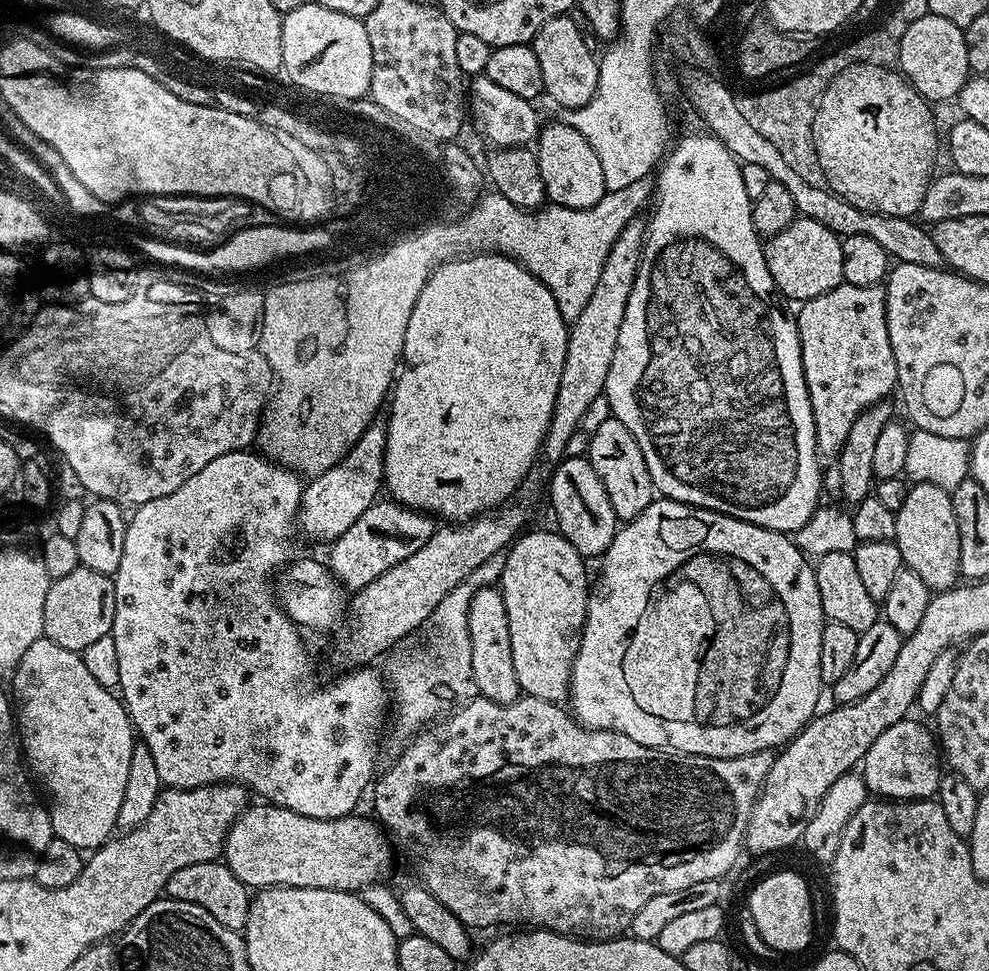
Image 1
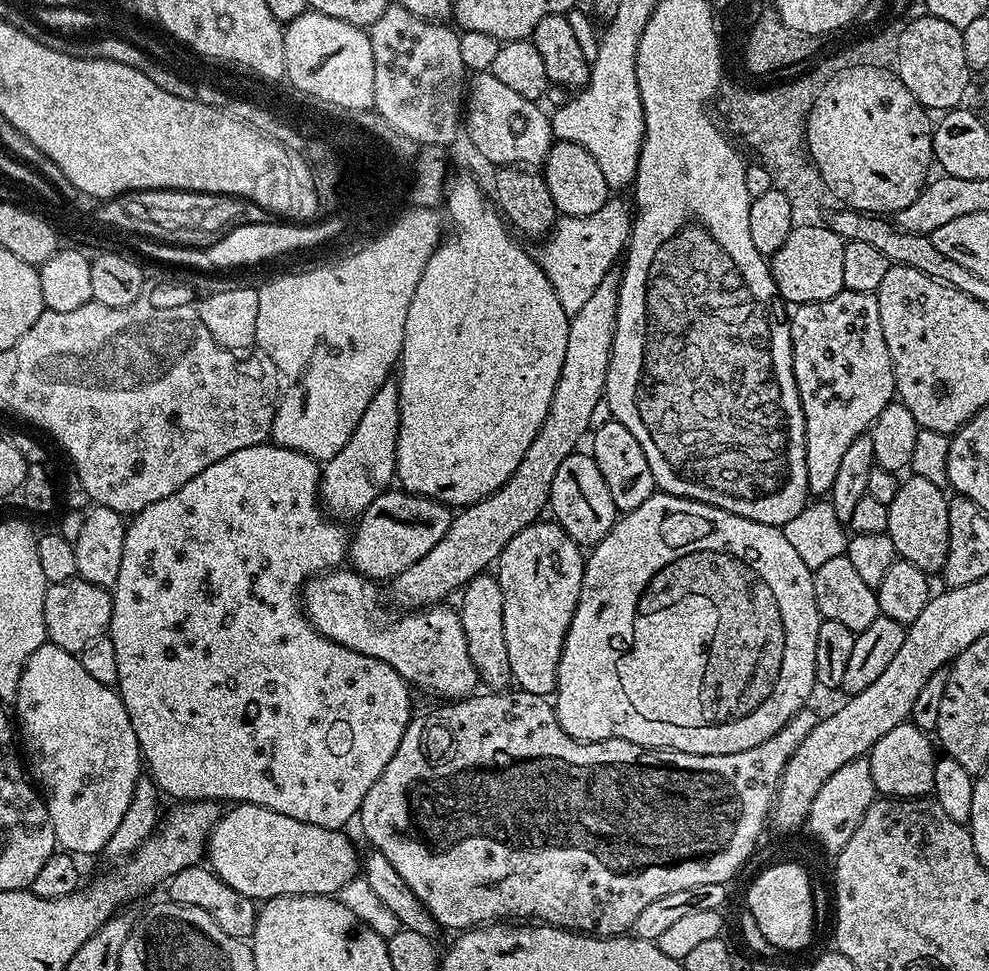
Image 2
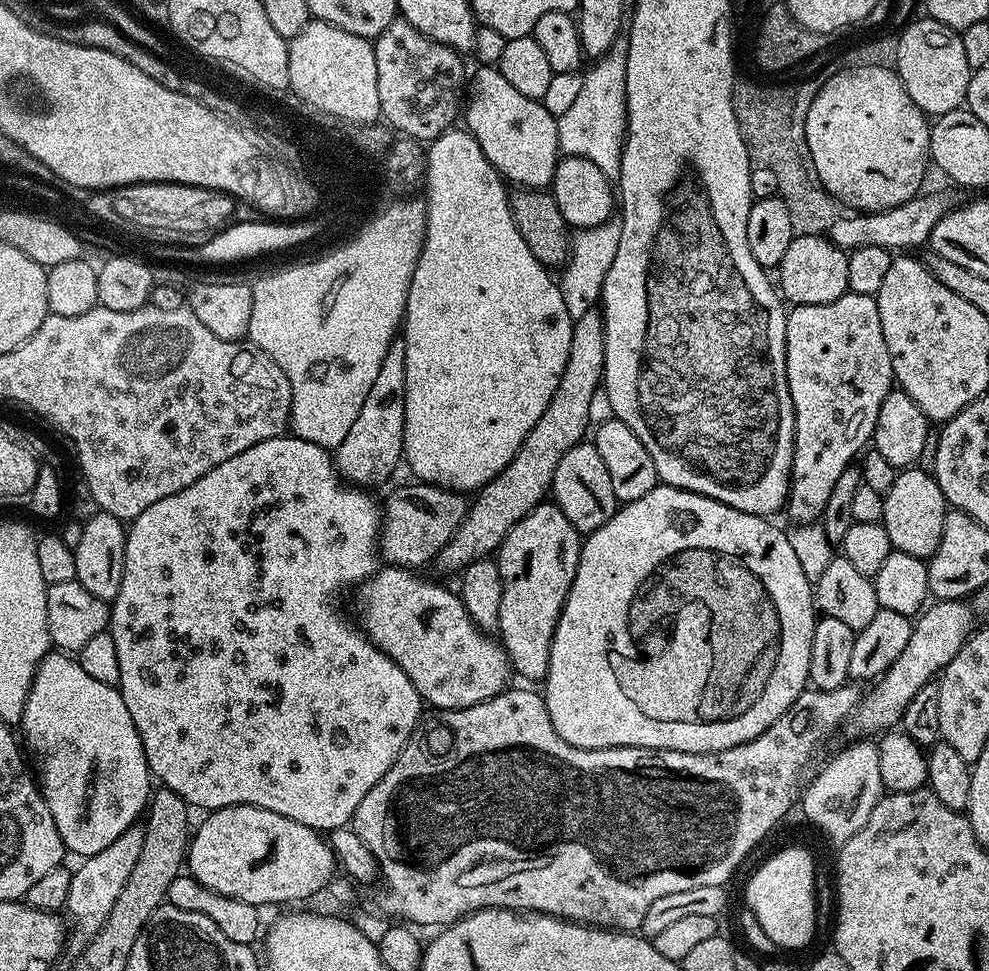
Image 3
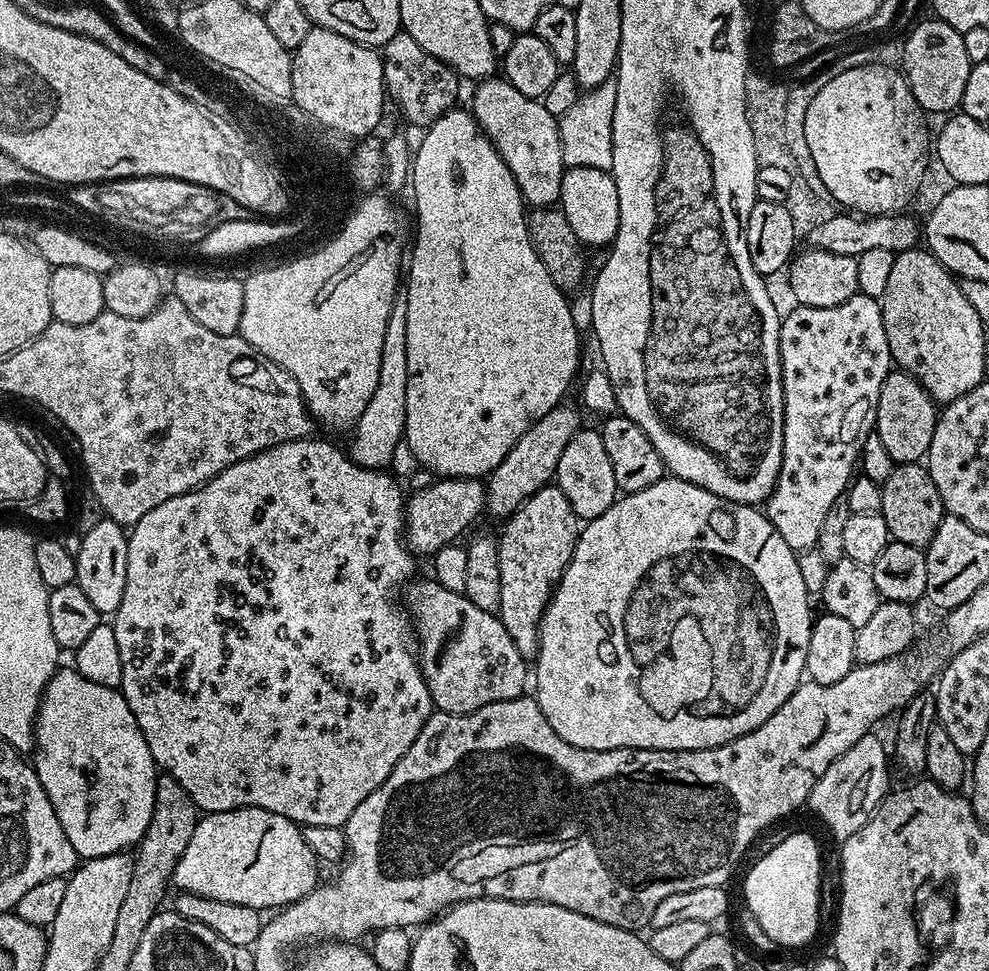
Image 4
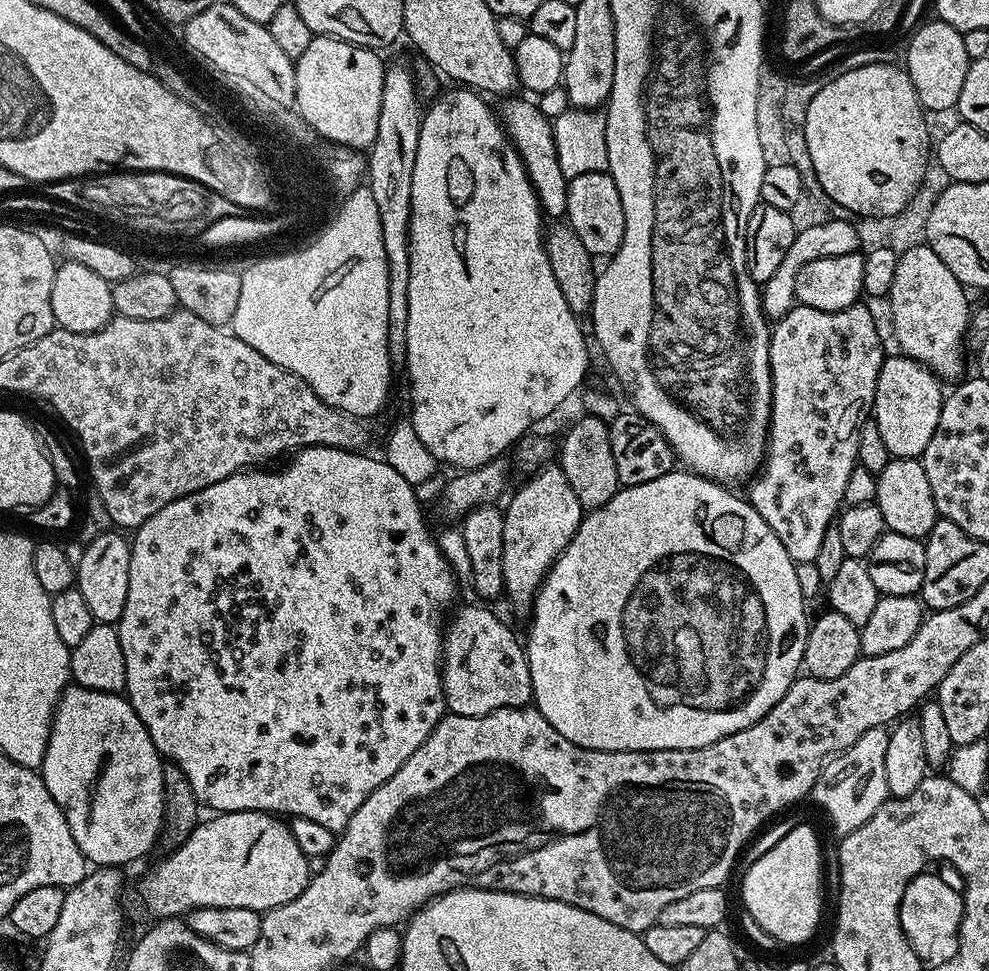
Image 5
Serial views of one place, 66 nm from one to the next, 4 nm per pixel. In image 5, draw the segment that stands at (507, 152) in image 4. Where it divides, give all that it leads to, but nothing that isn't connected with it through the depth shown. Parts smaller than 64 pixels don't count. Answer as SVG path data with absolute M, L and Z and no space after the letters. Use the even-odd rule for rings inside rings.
M518 96L507 99L508 101L500 109L500 120L503 124L505 131L508 134L509 140L516 148L516 152L523 160L524 169L527 176L530 178L531 184L534 186L536 197L539 199L541 211L552 220L558 220L567 215L568 210L568 181L565 175L562 174L561 167L558 166L557 160L557 147L554 146L552 123L549 117L546 118L545 114L532 103L526 100L518 99Z

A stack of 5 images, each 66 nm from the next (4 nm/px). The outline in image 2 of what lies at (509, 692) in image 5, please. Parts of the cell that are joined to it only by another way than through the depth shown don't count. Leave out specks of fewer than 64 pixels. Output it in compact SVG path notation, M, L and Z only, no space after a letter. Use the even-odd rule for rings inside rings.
M347 567L325 570L304 583L302 589L304 614L322 635L350 650L386 662L413 689L421 688L432 696L441 696L439 699L444 702L455 702L473 695L477 691L476 684L479 685L481 679L476 672L470 650L466 646L466 634L462 630L459 611L455 607L429 606L400 614L404 616L391 616L384 609L384 600L376 588L379 588L377 581L370 580L367 576Z

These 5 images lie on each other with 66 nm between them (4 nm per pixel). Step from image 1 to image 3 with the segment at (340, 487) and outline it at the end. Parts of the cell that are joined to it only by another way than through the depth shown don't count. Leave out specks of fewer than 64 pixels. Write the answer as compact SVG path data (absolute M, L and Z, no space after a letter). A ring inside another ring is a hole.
M397 338L392 341L390 350L386 350L386 358L382 358L382 366L378 370L378 374L374 377L374 386L370 386L370 394L366 394L366 402L362 402L362 411L358 413L358 418L354 422L354 426L350 426L350 434L346 434L346 438L342 438L342 442L334 449L334 463L336 471L347 483L353 486L359 486L364 490L372 490L375 484L384 484L396 472L396 467L401 467L404 460L404 427L406 426L406 346L403 339Z

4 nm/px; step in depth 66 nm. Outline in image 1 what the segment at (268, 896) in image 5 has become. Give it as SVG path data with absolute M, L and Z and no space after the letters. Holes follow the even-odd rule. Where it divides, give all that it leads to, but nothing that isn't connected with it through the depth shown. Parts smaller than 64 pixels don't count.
M256 803L236 819L222 853L223 863L249 889L321 888L359 893L384 878L392 864L393 845L375 819L367 820L361 814L333 820L306 818L306 814L294 814L276 804Z

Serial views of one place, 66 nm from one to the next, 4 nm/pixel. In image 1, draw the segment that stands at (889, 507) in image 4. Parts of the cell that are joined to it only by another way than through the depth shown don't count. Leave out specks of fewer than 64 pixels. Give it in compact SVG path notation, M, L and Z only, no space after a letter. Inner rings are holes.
M912 484L906 502L896 511L896 545L908 568L933 593L953 587L960 576L958 518L954 518L952 493L942 486Z

